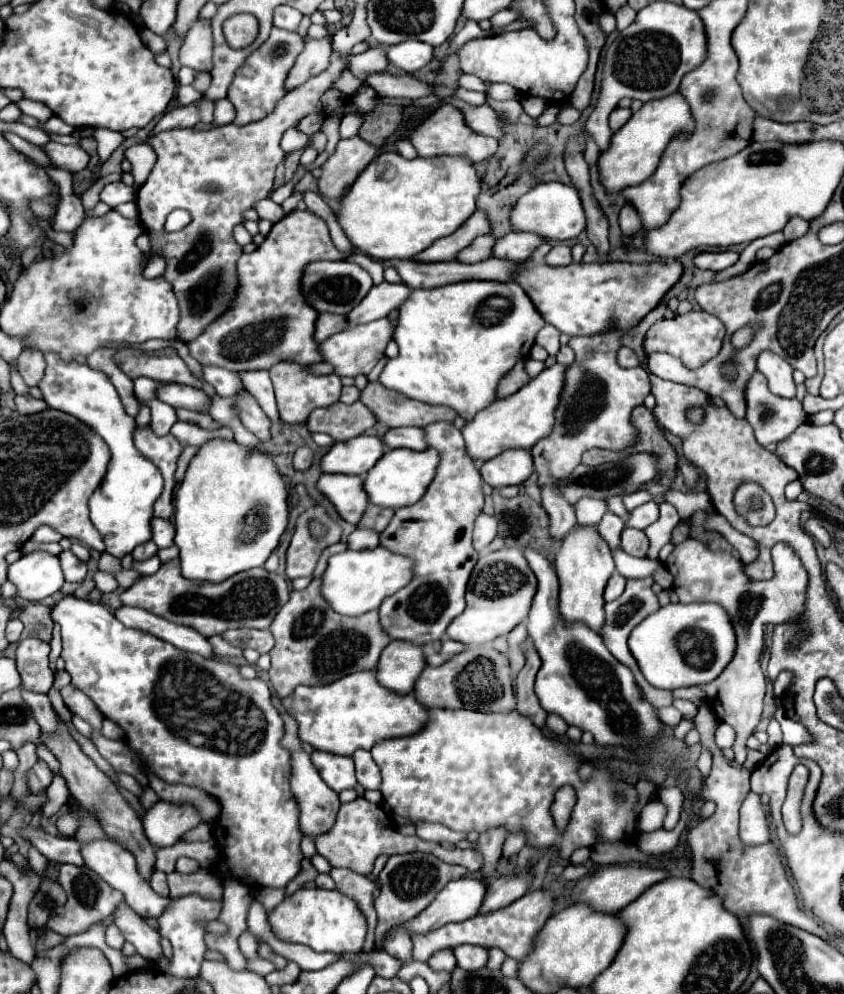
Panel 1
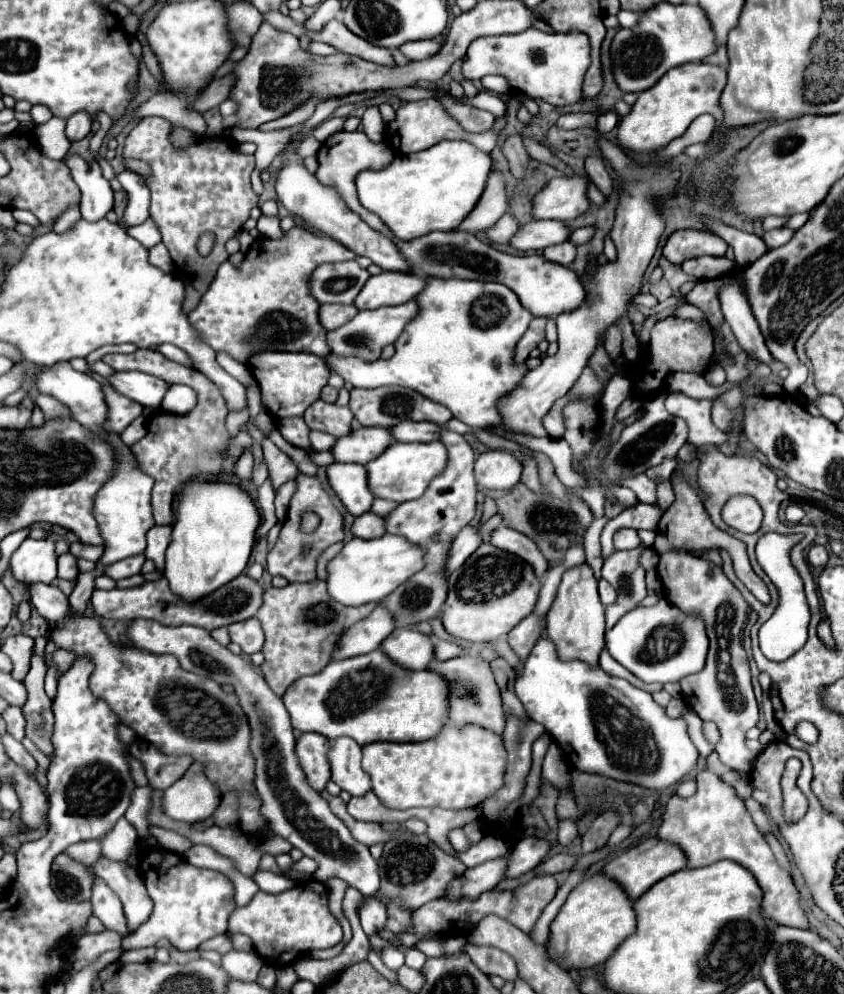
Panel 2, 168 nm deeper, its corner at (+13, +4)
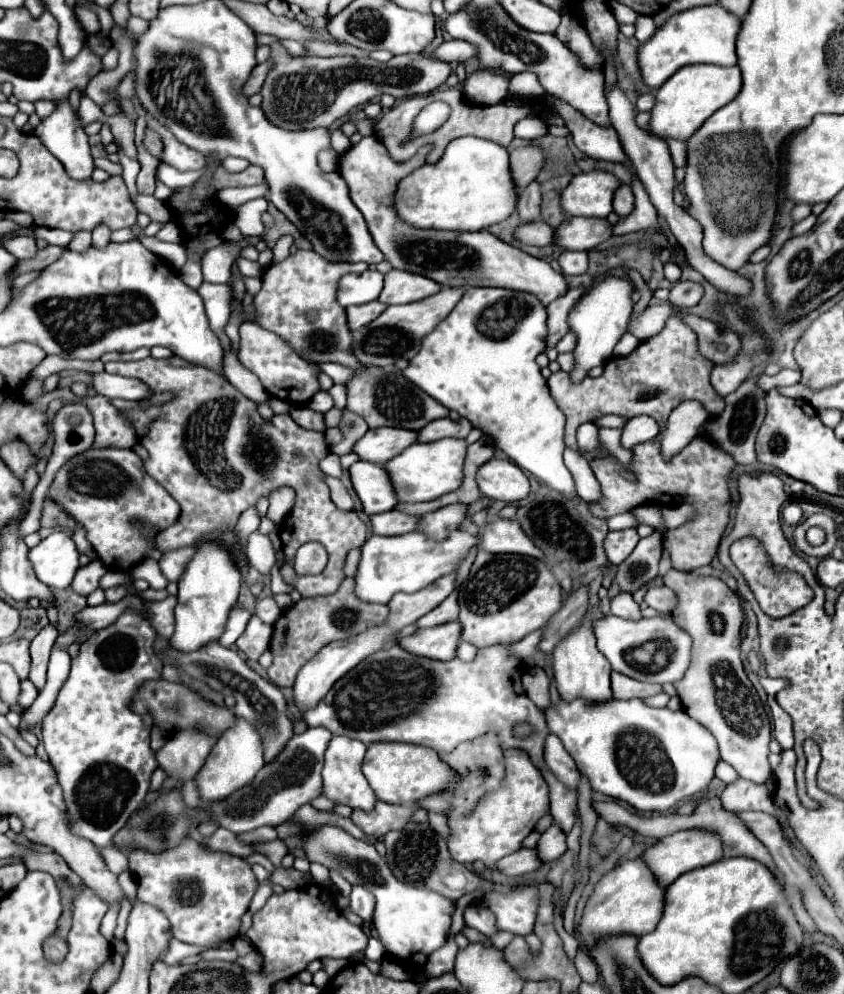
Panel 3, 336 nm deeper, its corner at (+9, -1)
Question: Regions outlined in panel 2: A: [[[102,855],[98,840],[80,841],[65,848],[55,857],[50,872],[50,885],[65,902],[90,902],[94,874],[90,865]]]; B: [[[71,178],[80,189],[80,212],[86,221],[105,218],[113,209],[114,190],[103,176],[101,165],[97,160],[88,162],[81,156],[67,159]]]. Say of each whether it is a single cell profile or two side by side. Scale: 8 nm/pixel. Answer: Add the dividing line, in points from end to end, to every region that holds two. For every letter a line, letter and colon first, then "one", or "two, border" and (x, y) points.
A: two, border (62, 852), (76, 860), (89, 868)
B: one

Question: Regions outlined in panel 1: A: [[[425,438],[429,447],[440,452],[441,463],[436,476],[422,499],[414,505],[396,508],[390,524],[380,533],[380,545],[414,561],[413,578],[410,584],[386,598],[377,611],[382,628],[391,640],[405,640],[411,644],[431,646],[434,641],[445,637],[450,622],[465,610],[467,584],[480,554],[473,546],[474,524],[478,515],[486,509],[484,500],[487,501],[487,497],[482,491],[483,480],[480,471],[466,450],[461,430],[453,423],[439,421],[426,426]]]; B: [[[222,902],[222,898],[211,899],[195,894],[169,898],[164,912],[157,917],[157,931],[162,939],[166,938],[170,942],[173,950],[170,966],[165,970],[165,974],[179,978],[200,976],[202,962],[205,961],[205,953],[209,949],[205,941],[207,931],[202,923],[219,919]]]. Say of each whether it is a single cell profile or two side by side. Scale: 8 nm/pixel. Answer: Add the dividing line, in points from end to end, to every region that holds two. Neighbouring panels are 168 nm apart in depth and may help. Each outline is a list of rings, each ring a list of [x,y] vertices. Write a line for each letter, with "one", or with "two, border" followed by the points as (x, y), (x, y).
A: one
B: one

